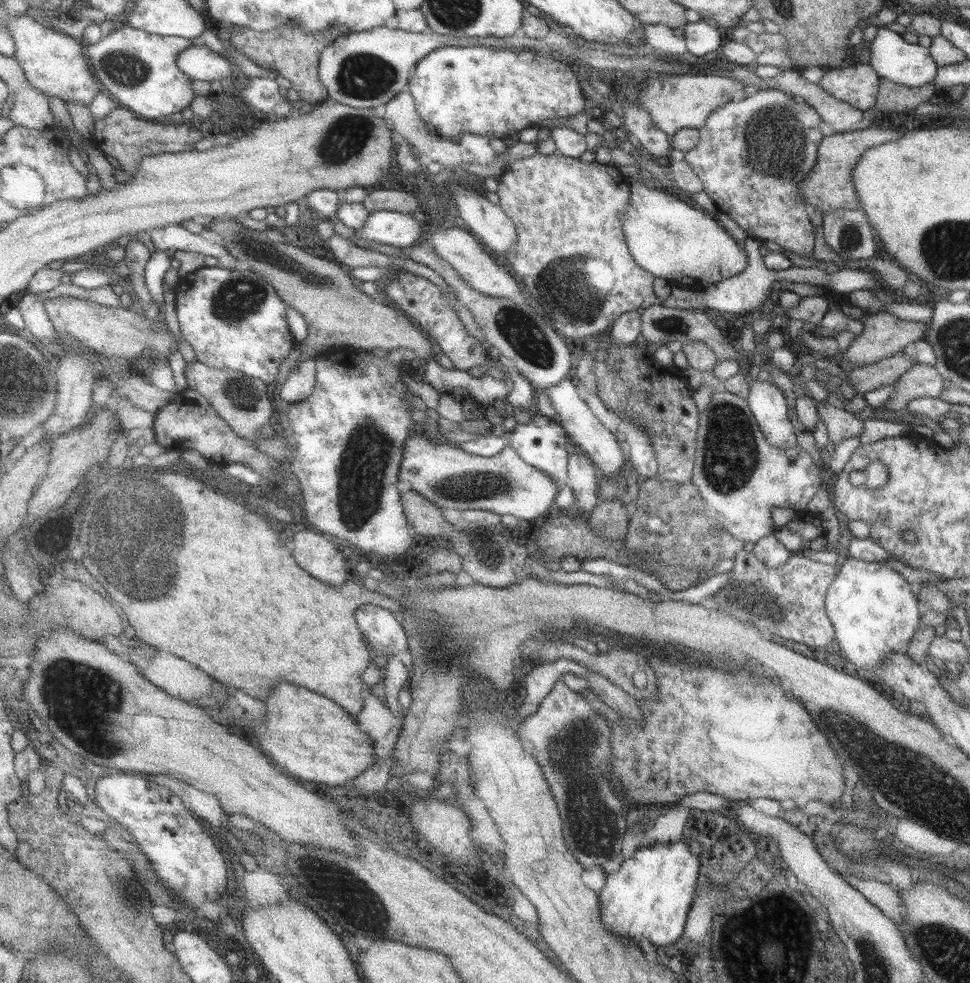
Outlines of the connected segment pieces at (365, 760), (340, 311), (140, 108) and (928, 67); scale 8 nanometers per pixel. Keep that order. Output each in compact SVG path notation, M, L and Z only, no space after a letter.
M281 682L265 704L267 716L263 724L255 722L255 734L265 754L291 774L311 782L343 786L376 764L373 740L361 730L357 718L335 700L303 686Z
M232 218L215 220L207 230L219 234L223 245L235 259L243 260L244 267L257 271L267 282L276 286L281 298L303 314L309 323L309 336L299 343L302 351L310 357L318 358L332 345L349 345L369 352L373 348L391 351L409 348L414 356L427 362L437 356L438 348L423 328L402 310L387 306L381 300L375 301L365 294L349 270L338 260L313 256L289 242L273 242L265 231L251 230Z
M123 24L111 36L88 44L89 62L106 92L119 101L119 106L136 112L143 119L164 121L178 119L181 110L195 100L193 79L180 70L178 57L194 42L180 36L151 34Z
M879 26L869 46L870 58L868 66L879 78L899 83L908 87L918 87L935 78L937 66L930 56L927 47L909 43L901 37L901 31L893 26Z

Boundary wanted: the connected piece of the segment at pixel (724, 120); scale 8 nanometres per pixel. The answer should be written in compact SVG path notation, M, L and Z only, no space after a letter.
M767 88L745 94L709 112L705 124L698 129L697 144L685 153L684 161L701 180L703 192L715 203L717 211L727 214L749 237L762 242L771 240L789 252L809 258L815 232L797 186L815 164L817 144L823 137L819 131L820 116L805 101L784 91Z

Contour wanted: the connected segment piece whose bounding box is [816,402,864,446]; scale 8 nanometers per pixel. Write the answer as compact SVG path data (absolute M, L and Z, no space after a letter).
M816 402L818 419L823 422L827 429L827 437L833 446L843 440L854 438L861 435L863 418L856 418L845 410L834 408L831 404Z

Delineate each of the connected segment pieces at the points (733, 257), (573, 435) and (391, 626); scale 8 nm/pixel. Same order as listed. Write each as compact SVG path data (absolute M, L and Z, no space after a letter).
M628 178L630 206L621 214L621 229L625 245L632 254L633 261L637 262L643 270L657 278L666 278L671 286L685 285L694 291L702 291L711 284L717 284L721 280L731 278L739 274L748 260L746 254L731 235L721 227L719 221L692 204L690 200L679 200L671 191L658 191L647 188L643 183Z
M563 379L559 384L547 389L547 396L551 400L554 409L556 410L556 419L560 425L566 430L567 435L575 442L578 452L583 452L592 461L592 464L597 465L599 470L603 472L605 478L616 475L623 467L625 456L617 444L613 434L604 428L599 420L590 412L584 400L577 394L577 385L571 382L571 379Z
M369 603L361 606L356 615L357 623L374 654L381 652L389 658L409 647L407 634L398 614Z

